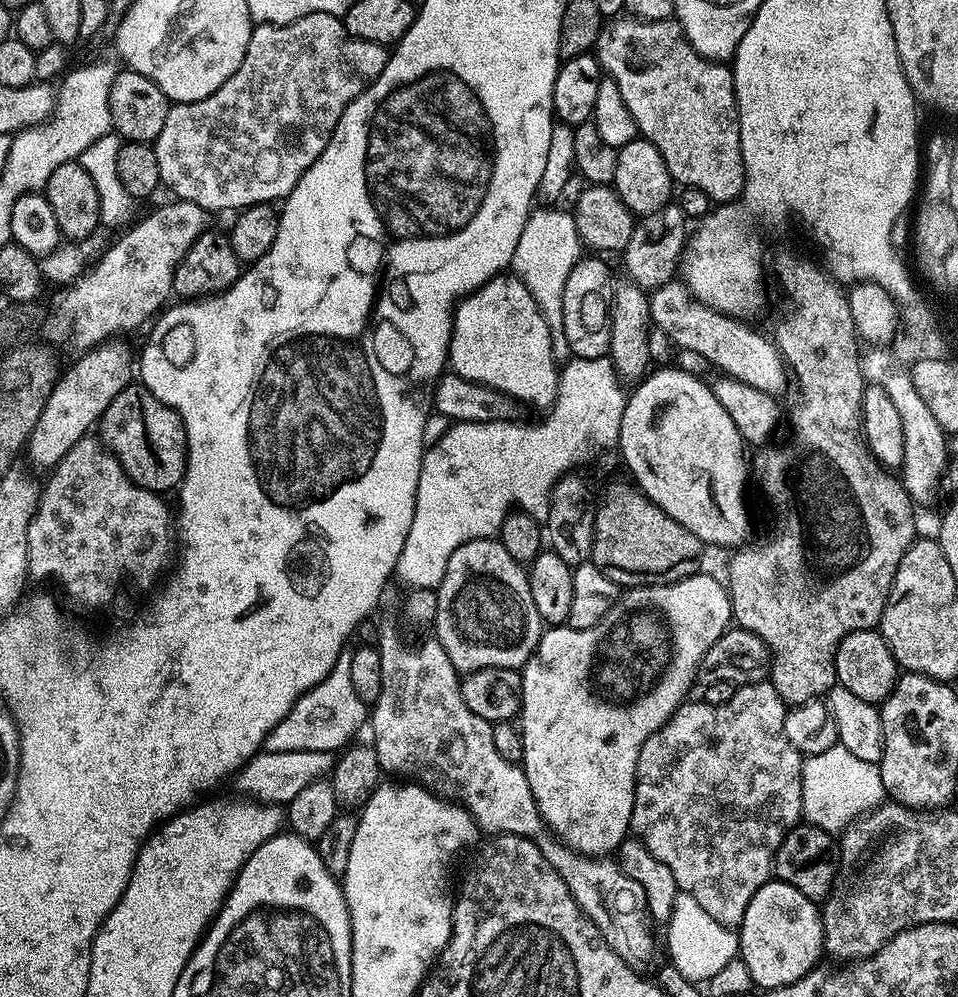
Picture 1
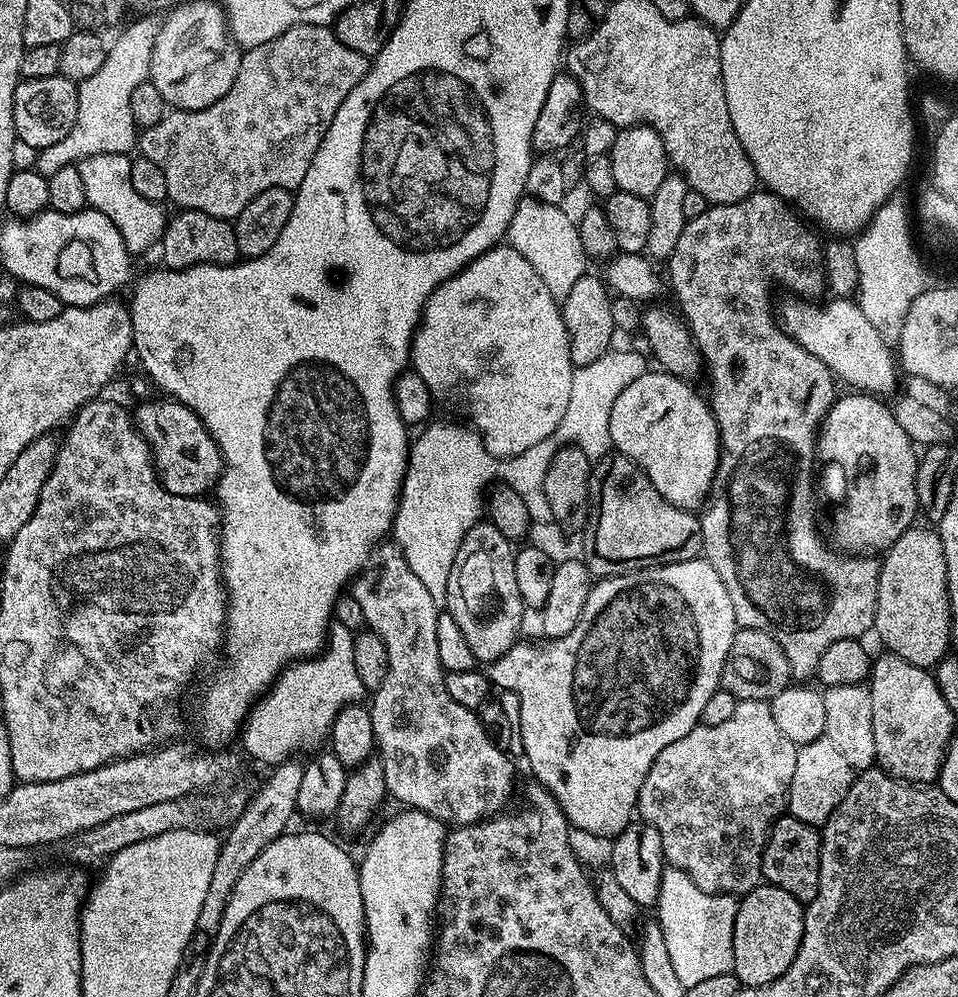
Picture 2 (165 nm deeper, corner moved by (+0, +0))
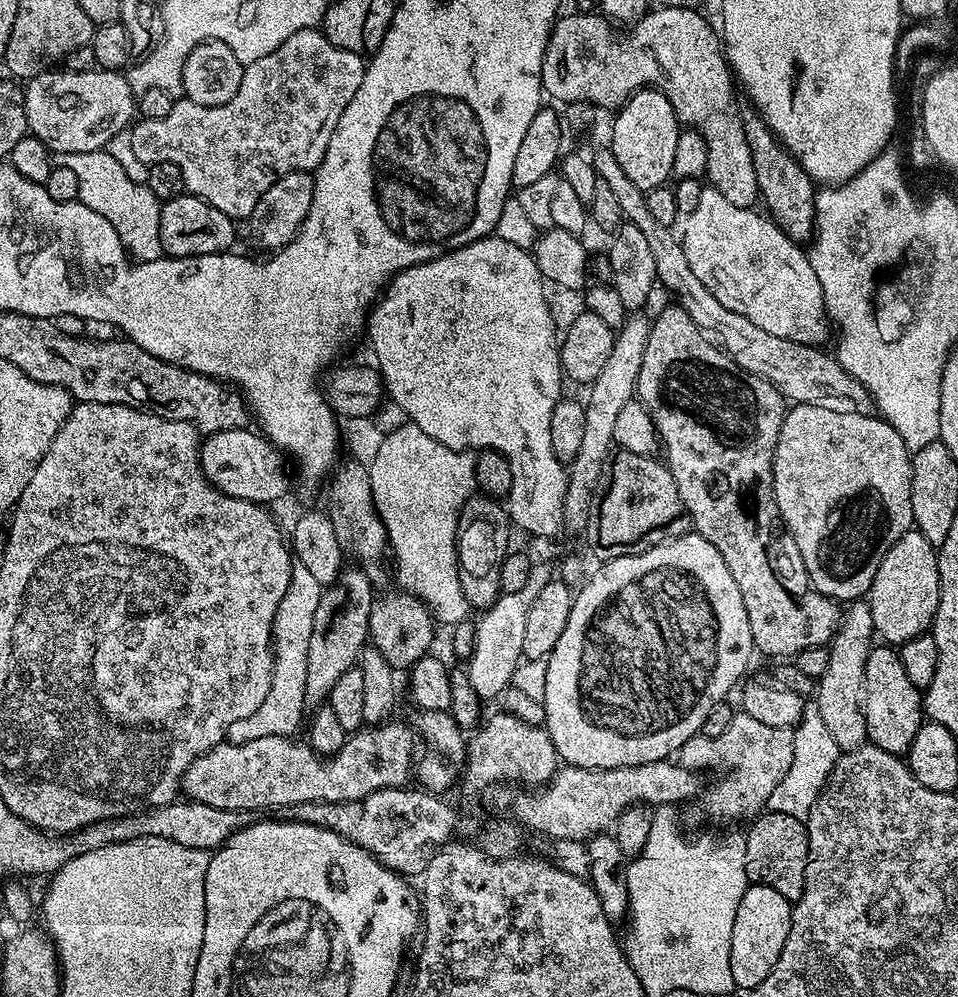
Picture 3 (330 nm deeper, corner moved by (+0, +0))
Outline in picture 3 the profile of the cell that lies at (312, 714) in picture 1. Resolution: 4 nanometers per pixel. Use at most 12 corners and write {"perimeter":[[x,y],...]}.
{"perimeter":[[299,562],[272,627],[266,702],[229,744],[291,737],[322,587]]}

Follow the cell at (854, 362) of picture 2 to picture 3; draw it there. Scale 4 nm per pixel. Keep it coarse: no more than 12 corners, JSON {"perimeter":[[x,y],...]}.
{"perimeter":[[704,186],[686,262],[734,314],[827,345],[808,252]]}

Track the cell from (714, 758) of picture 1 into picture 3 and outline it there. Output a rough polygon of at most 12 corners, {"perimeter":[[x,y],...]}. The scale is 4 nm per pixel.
{"perimeter":[[736,714],[691,736],[678,763],[721,772],[703,793],[720,820],[755,818],[794,758],[793,729]]}

